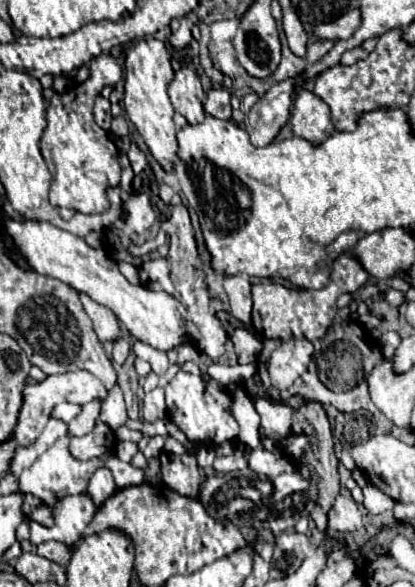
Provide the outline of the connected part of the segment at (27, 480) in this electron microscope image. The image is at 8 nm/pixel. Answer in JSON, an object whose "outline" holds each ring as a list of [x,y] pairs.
{"outline":[[[68,435],[60,437],[28,469],[24,469],[22,475],[20,475],[20,491],[36,495],[48,505],[54,505],[56,501],[60,501],[66,495],[80,495],[80,493],[84,493],[86,485],[88,485],[88,479],[90,479],[90,473],[86,471],[86,463],[82,463],[82,461],[78,461],[78,459],[74,459],[70,455],[68,443],[70,443]]]}

